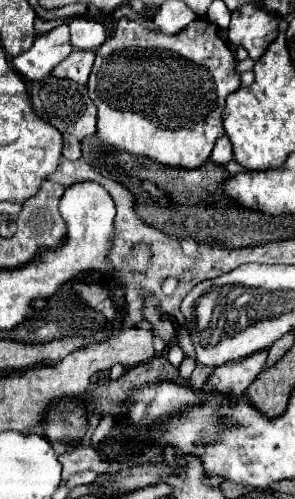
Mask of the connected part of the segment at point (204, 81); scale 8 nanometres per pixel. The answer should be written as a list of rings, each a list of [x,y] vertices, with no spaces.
[[[121,18],[119,24],[117,24],[115,34],[111,38],[107,38],[105,44],[97,50],[97,60],[95,60],[95,66],[91,70],[89,84],[87,84],[89,98],[93,100],[93,104],[97,108],[97,138],[101,140],[101,144],[113,144],[113,148],[121,148],[121,150],[131,152],[135,156],[153,158],[155,162],[159,162],[163,166],[199,168],[201,164],[205,164],[209,160],[215,142],[225,134],[223,120],[221,120],[221,114],[223,114],[223,108],[225,108],[225,98],[241,86],[241,76],[235,72],[235,66],[237,66],[237,58],[235,58],[233,48],[219,36],[217,24],[211,24],[207,18],[195,18],[185,30],[181,30],[179,34],[173,34],[173,36],[167,36],[157,28],[149,30],[149,28],[145,28],[143,24],[139,24],[135,20]]]

